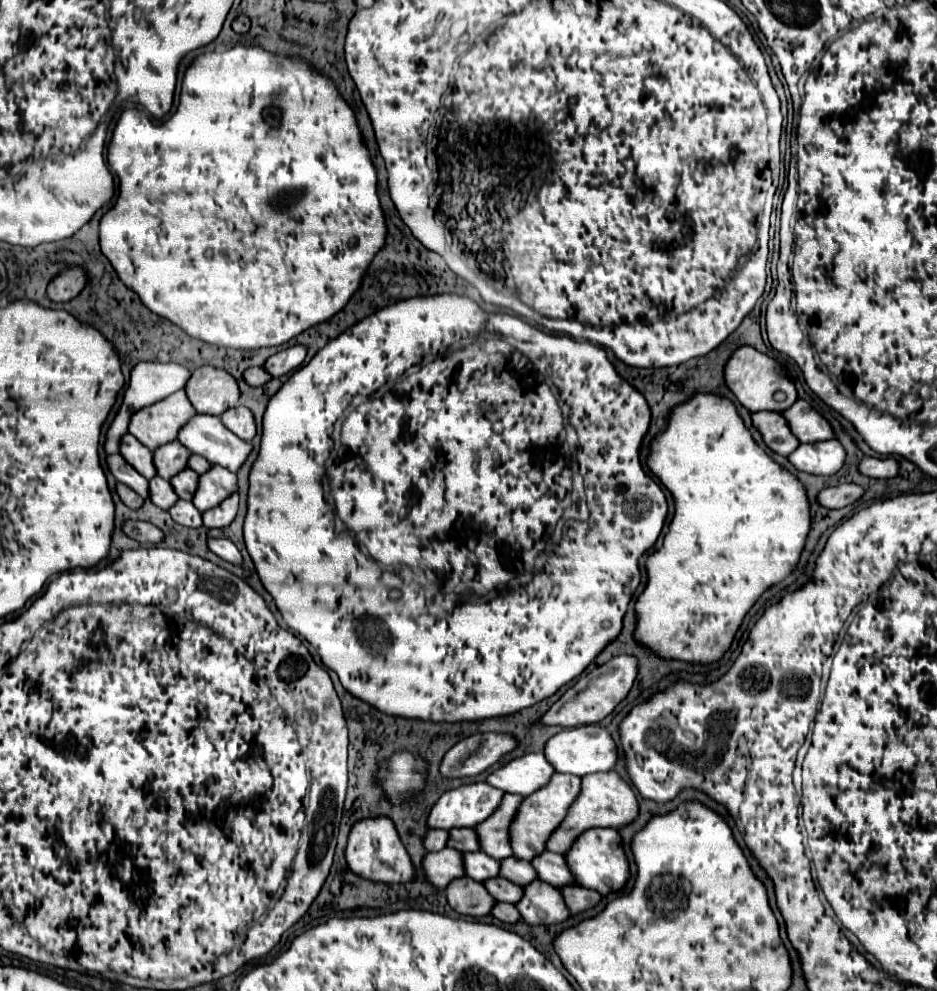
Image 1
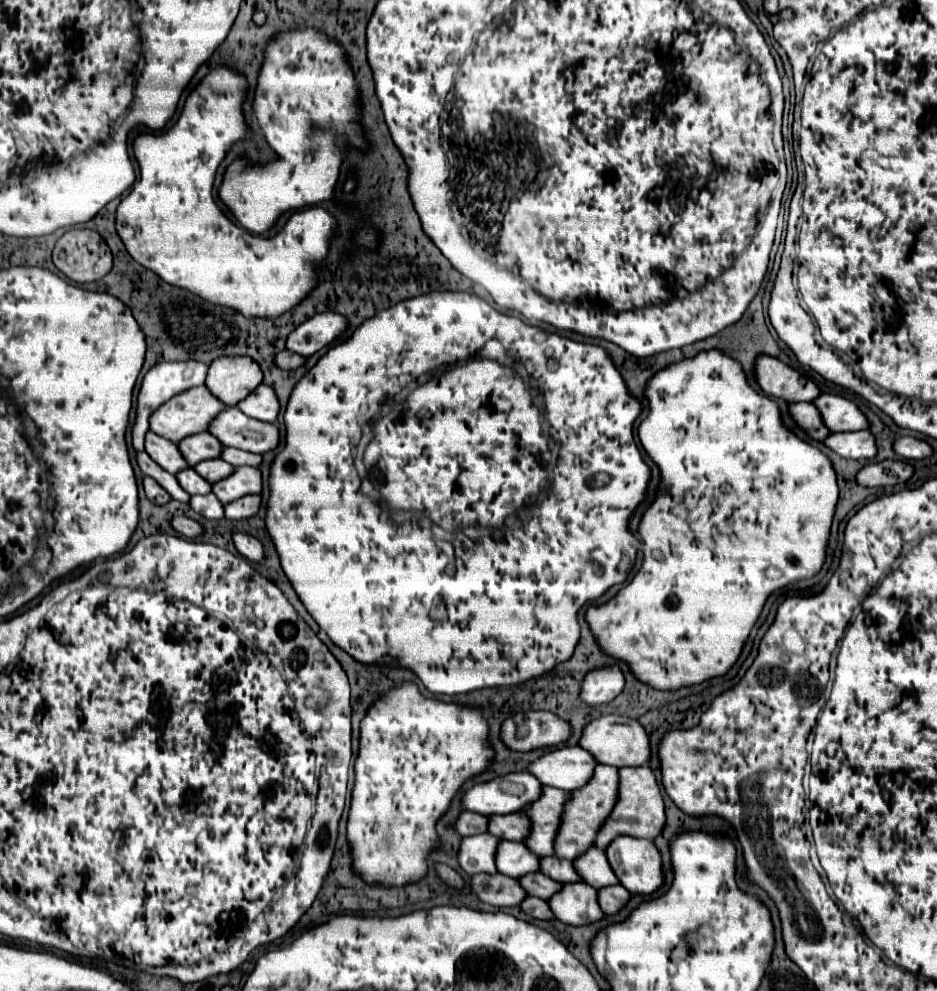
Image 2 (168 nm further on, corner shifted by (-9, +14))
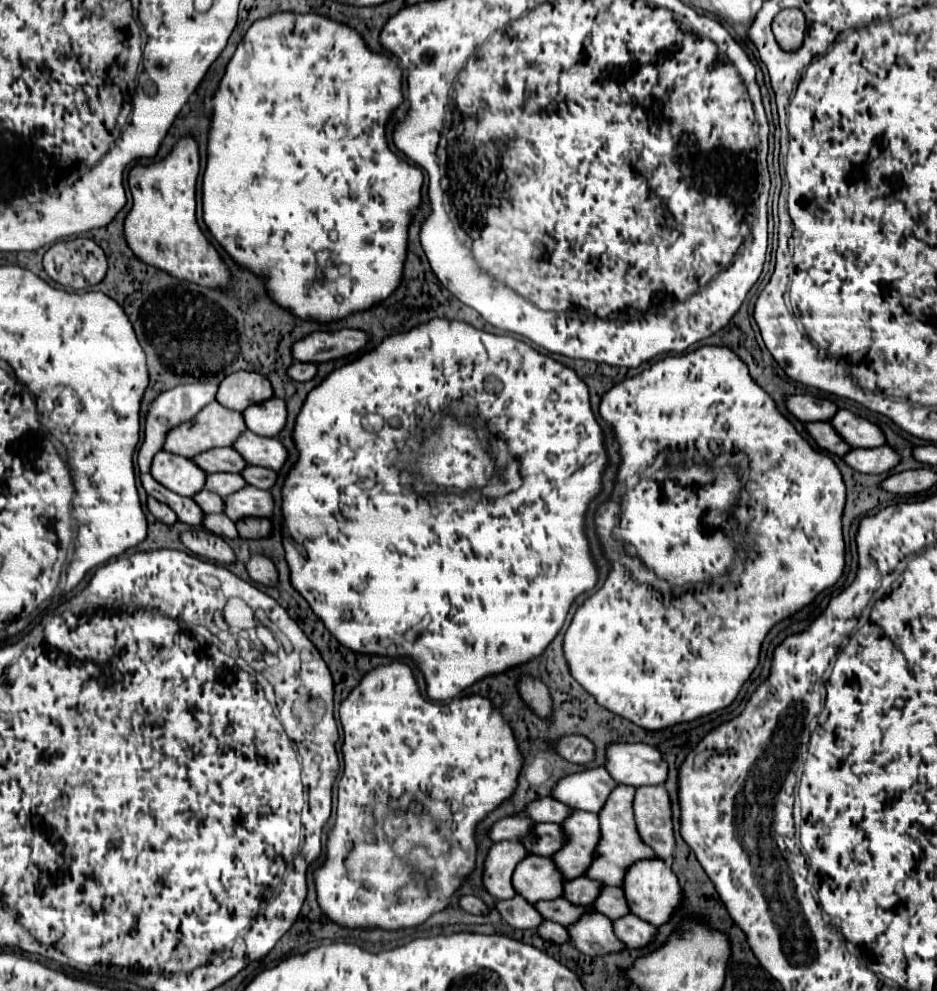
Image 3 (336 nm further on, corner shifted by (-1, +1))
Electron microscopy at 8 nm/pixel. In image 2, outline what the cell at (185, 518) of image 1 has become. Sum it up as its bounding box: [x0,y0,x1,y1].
[191,494,225,520]

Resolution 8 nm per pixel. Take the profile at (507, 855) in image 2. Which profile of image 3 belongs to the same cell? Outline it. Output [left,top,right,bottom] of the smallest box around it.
[513,855,563,903]

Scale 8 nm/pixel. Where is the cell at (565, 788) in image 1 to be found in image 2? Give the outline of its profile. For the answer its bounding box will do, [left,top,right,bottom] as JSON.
[555,764,619,860]

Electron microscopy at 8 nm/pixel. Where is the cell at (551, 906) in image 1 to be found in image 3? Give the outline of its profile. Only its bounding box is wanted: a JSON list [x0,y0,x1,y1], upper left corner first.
[567,911,625,955]

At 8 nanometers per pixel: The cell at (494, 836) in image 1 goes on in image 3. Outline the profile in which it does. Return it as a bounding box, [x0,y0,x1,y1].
[551,809,599,879]

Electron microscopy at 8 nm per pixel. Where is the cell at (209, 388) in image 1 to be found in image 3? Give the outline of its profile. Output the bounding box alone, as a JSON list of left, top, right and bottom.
[217,371,273,411]

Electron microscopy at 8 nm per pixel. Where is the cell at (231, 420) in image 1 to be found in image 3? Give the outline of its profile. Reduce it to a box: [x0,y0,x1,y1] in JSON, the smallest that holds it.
[243,397,287,437]

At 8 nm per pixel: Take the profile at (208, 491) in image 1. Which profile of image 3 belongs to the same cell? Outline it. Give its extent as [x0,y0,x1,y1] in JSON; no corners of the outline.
[225,487,273,521]

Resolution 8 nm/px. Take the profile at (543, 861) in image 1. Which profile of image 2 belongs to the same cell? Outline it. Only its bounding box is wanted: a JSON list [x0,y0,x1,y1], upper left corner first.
[575,848,619,890]

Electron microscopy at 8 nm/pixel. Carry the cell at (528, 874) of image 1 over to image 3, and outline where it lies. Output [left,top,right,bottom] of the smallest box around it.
[563,877,601,905]

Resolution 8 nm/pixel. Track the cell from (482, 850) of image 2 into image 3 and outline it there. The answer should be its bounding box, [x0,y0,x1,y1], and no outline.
[483,841,527,899]

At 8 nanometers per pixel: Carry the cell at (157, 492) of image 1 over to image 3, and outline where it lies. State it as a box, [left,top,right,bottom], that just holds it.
[191,489,223,513]

